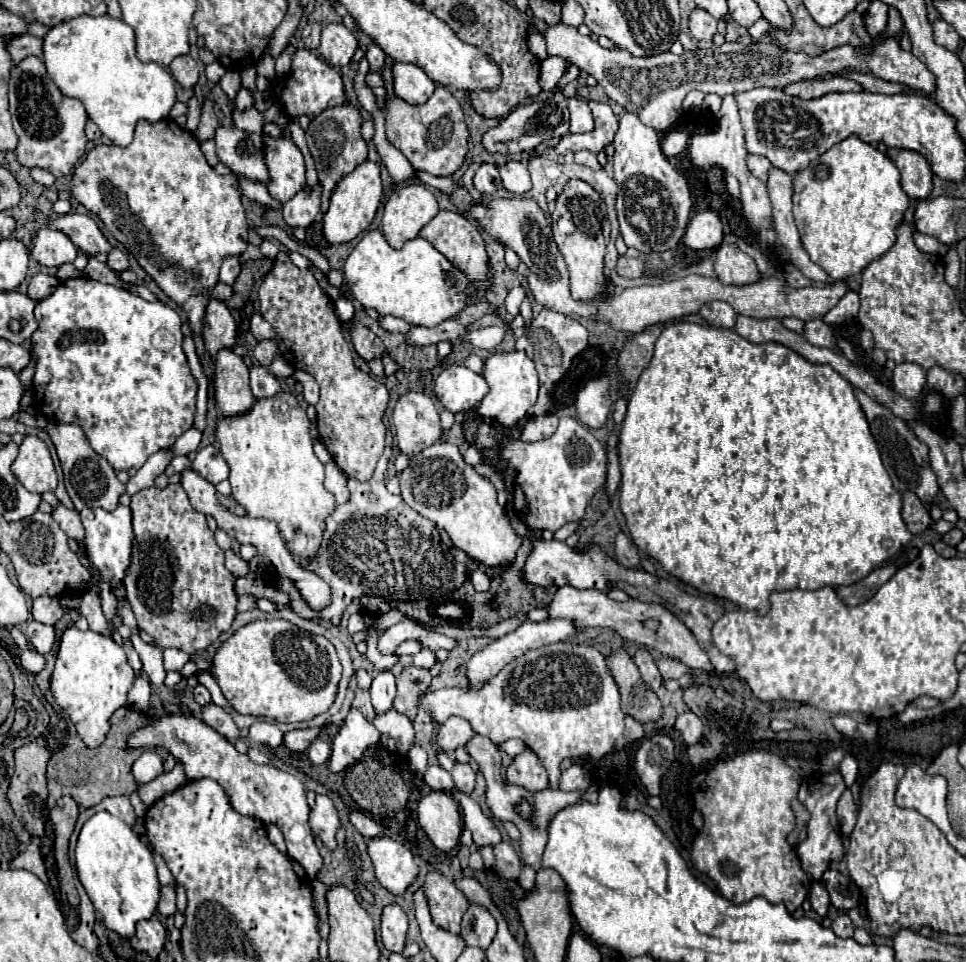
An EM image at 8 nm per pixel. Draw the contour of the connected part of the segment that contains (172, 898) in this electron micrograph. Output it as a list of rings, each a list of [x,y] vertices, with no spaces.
[[[162,887],[162,897],[158,903],[158,911],[162,915],[174,915],[176,913],[176,893],[174,887]]]

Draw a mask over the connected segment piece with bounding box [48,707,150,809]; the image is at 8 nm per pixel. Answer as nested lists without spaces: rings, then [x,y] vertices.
[[[120,707],[114,715],[112,715],[112,729],[108,733],[104,743],[96,749],[88,749],[83,741],[76,734],[75,726],[66,719],[68,729],[68,741],[64,749],[56,751],[52,755],[52,759],[48,761],[48,807],[54,807],[56,801],[64,795],[72,795],[72,799],[76,799],[76,803],[84,809],[98,805],[104,797],[116,797],[116,795],[124,795],[128,797],[130,793],[136,791],[136,783],[132,777],[132,765],[134,761],[140,757],[142,749],[136,751],[124,751],[126,749],[126,737],[148,725],[150,717],[130,709],[130,707]]]

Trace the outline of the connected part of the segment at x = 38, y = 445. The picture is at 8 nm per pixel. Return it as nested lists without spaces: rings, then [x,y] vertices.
[[[26,435],[20,453],[12,465],[12,473],[32,493],[56,489],[56,471],[46,443],[36,435]]]

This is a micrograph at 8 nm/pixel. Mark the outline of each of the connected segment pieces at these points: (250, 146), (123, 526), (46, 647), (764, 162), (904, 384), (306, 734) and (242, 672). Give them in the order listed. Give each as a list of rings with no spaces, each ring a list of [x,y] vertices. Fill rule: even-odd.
[[[236,127],[216,129],[216,155],[236,177],[246,177],[268,185],[268,165],[264,163],[264,133],[246,133]]]
[[[118,505],[116,511],[112,511],[112,513],[104,511],[104,509],[82,509],[80,517],[82,517],[82,525],[86,529],[84,545],[86,545],[90,563],[98,569],[102,581],[110,585],[110,589],[118,597],[118,601],[124,599],[126,597],[124,575],[128,573],[130,561],[132,561],[132,513],[130,513],[130,507]],[[112,579],[116,579],[120,585],[112,587]]]
[[[30,621],[26,637],[28,637],[30,645],[38,653],[48,653],[52,649],[52,645],[54,645],[56,633],[54,633],[54,629],[50,625],[44,625],[44,623],[38,623],[38,621]]]
[[[748,155],[746,163],[748,163],[748,169],[750,169],[750,173],[752,173],[754,177],[758,177],[758,179],[762,179],[762,181],[768,179],[768,169],[772,167],[772,163],[770,163],[768,159],[764,159],[764,157],[760,157],[760,155]]]
[[[900,363],[892,375],[894,391],[906,399],[918,399],[926,387],[926,371],[918,363]]]
[[[318,727],[314,729],[300,729],[300,731],[290,731],[284,735],[284,745],[292,751],[304,751],[308,749],[308,745],[316,739],[316,735],[320,733]]]
[[[266,619],[244,625],[222,643],[214,655],[212,675],[238,713],[296,723],[314,719],[332,707],[342,665],[326,637],[304,631],[284,619]]]

